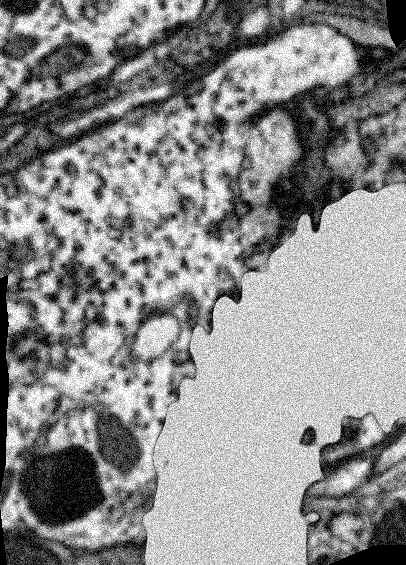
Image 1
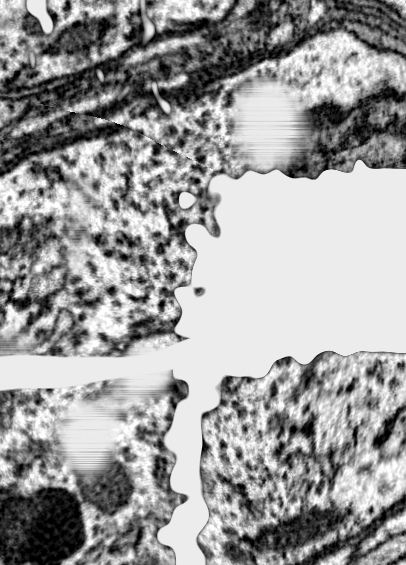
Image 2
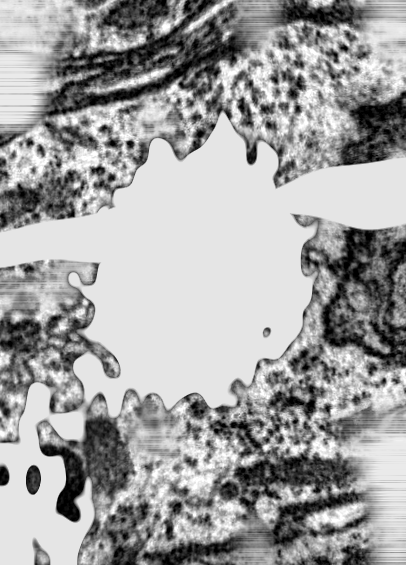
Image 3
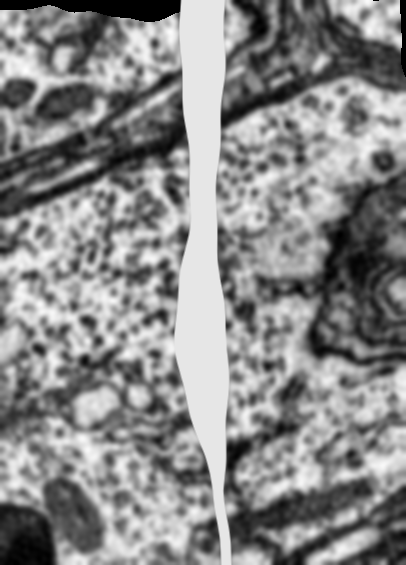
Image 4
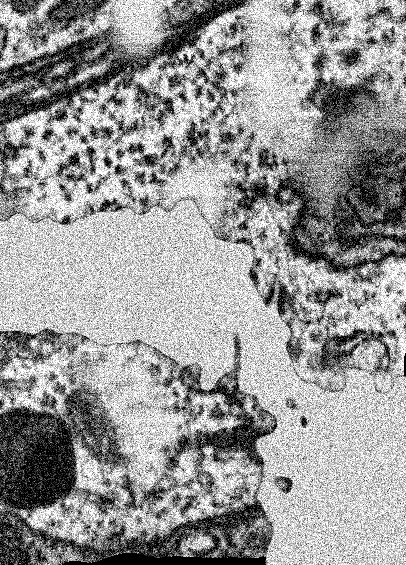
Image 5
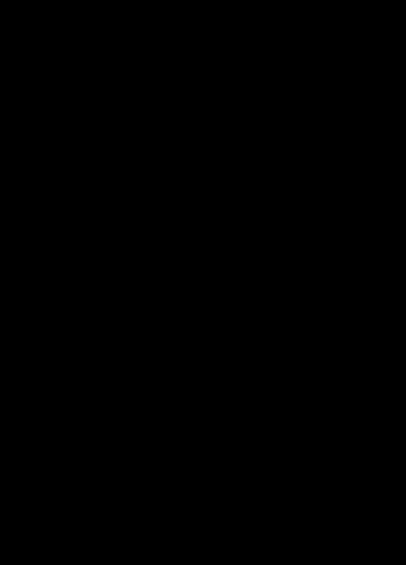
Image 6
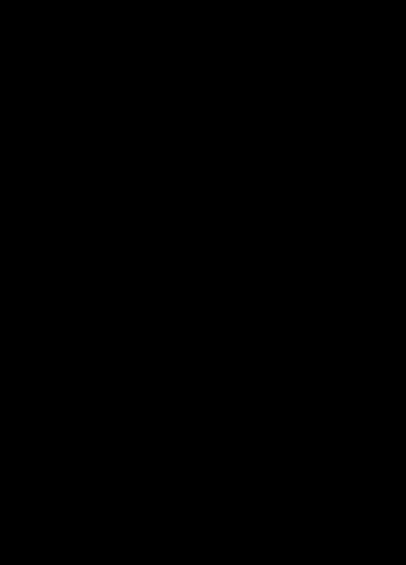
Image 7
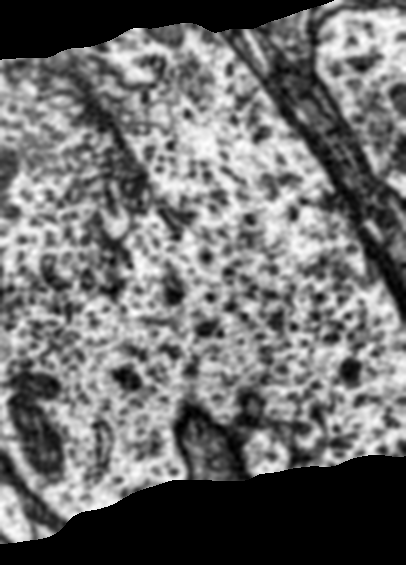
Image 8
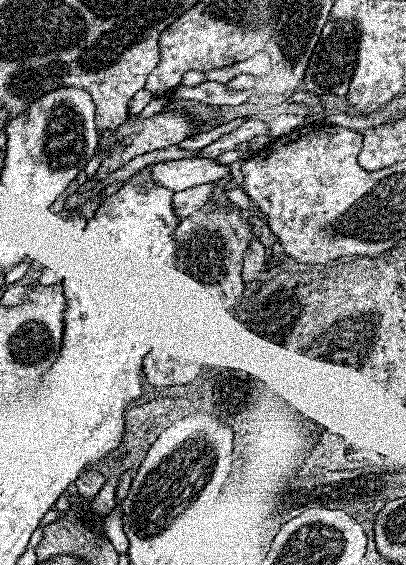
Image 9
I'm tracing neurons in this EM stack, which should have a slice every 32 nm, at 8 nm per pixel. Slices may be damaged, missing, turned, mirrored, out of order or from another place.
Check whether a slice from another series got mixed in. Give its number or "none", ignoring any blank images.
9

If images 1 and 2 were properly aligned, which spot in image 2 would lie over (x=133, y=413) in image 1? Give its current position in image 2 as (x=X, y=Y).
(x=123, y=446)

